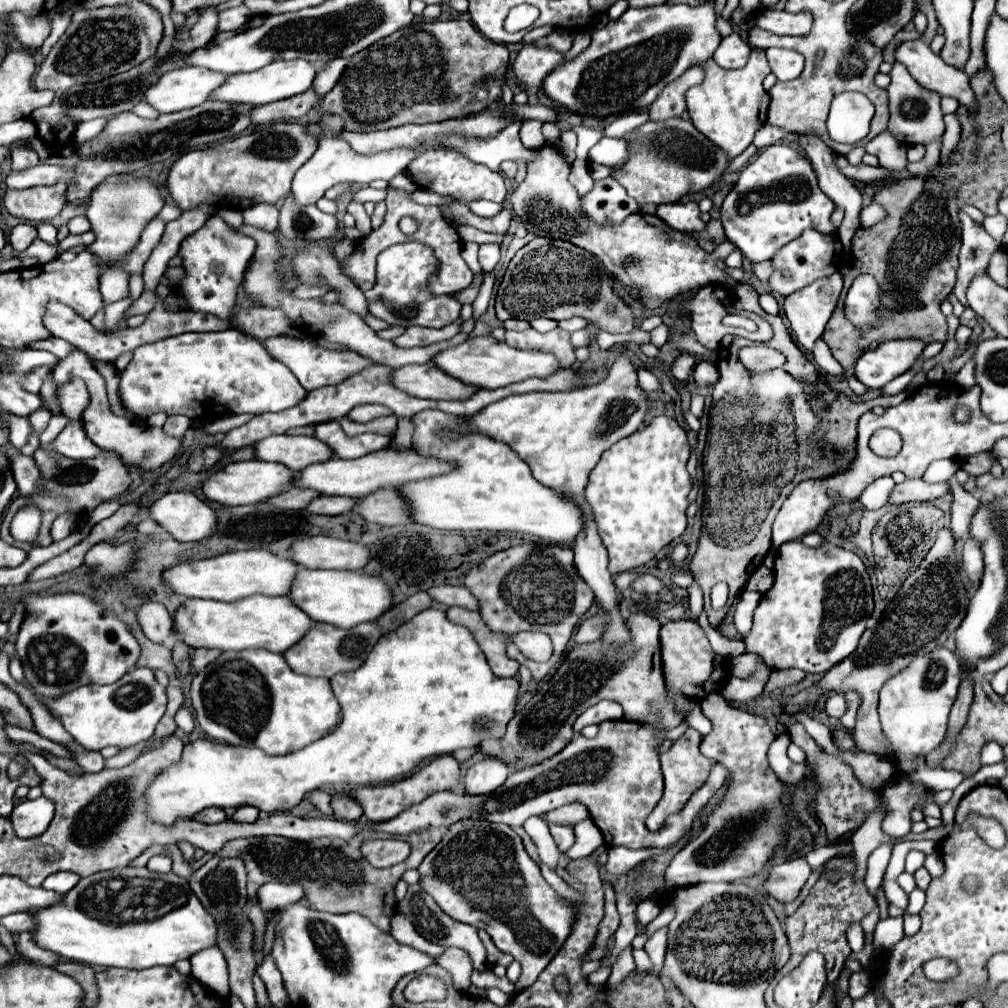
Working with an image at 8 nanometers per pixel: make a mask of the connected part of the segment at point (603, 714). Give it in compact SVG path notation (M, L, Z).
M600 701L599 703L584 710L576 722L574 722L574 732L580 732L588 724L600 724L604 720L620 720L623 712L619 710L619 704L612 701Z

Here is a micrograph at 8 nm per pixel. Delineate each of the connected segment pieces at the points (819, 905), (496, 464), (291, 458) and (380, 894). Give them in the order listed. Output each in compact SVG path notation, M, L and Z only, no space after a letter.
M854 856L832 858L826 862L826 868L830 870L830 874L838 874L838 882L830 882L826 878L826 874L822 874L818 878L818 882L812 886L806 900L802 902L802 906L792 916L786 918L784 930L788 936L792 954L790 954L790 960L786 962L786 966L782 968L782 974L796 968L810 950L818 950L826 958L826 968L830 970L830 980L834 982L842 972L844 960L851 953L848 940L846 940L848 924L860 922L876 908L876 900L870 896L864 882L856 882L856 878L854 878L854 874L856 874L856 858Z
M424 410L410 418L414 426L412 448L420 456L436 456L436 460L454 466L452 472L396 486L396 492L408 496L408 504L412 504L412 522L446 532L522 532L548 538L552 544L570 544L582 530L578 506L538 484L528 464L504 442L482 434L466 434L456 440L444 440L436 434L438 428L454 428L458 420L458 416L440 410Z
M268 436L264 440L258 440L252 448L254 458L280 462L294 472L304 470L306 466L316 462L326 462L332 456L332 450L314 436Z
M426 828L420 832L412 832L406 836L398 836L410 844L410 856L392 866L392 868L374 868L360 852L362 836L352 840L338 840L338 838L320 838L310 842L298 842L282 836L262 836L262 838L238 838L224 844L220 852L204 854L196 858L190 866L198 870L208 858L224 856L224 858L240 858L244 860L248 872L248 896L254 896L256 890L272 880L278 882L296 882L302 884L306 890L306 900L314 910L330 912L330 914L348 914L358 912L372 920L382 932L390 930L390 916L396 912L396 898L392 894L396 882L402 878L402 872L410 868L418 868L424 856L442 840L446 828Z

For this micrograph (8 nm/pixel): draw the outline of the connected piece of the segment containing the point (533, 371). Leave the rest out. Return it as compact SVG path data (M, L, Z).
M490 334L468 338L462 344L440 350L436 356L432 356L432 362L440 370L448 372L448 376L456 376L456 380L464 380L464 384L476 384L478 388L500 388L500 386L508 386L532 376L546 378L552 372L560 370L552 354L538 352L538 350L516 350L508 346L506 342L498 342Z

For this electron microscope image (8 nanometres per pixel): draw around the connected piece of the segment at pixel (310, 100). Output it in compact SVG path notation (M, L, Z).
M314 86L308 88L308 92L296 94L292 98L280 100L280 102L272 102L272 104L264 104L264 106L256 106L252 110L252 124L270 124L270 122L280 122L280 120L298 120L302 116L308 114L310 108L314 108L318 104L318 96L314 92Z

